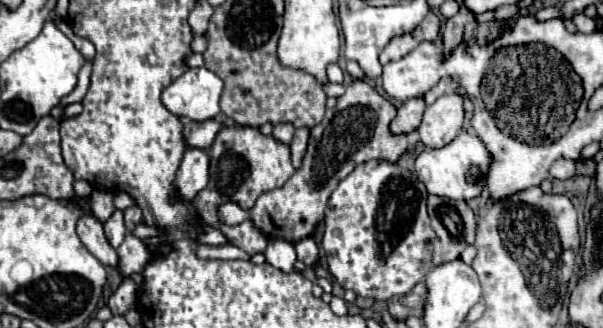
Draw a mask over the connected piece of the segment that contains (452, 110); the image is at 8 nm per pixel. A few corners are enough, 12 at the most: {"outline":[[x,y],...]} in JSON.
{"outline":[[443,94],[417,128],[427,148],[443,148],[463,126],[463,96]]}

